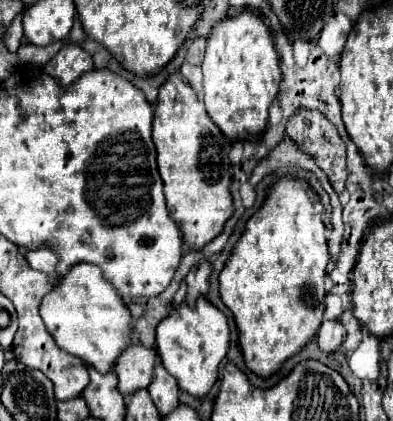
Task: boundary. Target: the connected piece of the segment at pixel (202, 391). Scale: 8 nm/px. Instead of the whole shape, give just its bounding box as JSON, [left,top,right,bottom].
[156,297,230,397]

